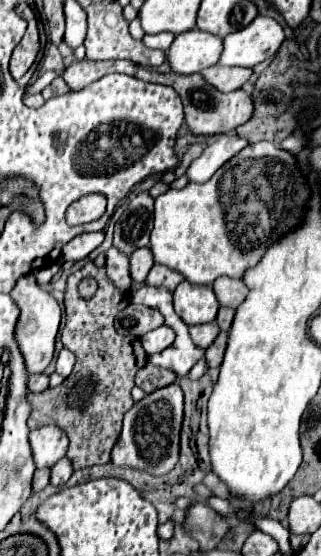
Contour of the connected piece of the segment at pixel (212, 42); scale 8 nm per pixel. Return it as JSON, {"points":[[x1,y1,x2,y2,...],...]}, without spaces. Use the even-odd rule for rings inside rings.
{"points":[[194,27,174,37,172,47,166,51,166,59,174,73,190,75,200,73,210,65,216,65,220,53,222,39]]}

